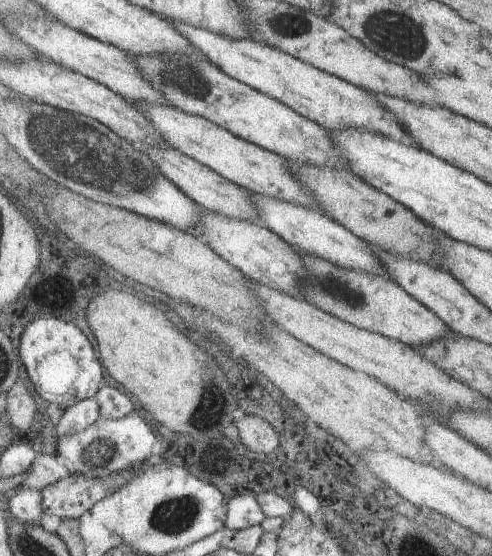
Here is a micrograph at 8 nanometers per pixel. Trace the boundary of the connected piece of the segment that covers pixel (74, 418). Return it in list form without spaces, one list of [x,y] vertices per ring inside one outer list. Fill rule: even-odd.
[[[96,398],[82,400],[79,405],[65,411],[56,434],[58,442],[62,438],[84,432],[101,419],[100,405]]]

